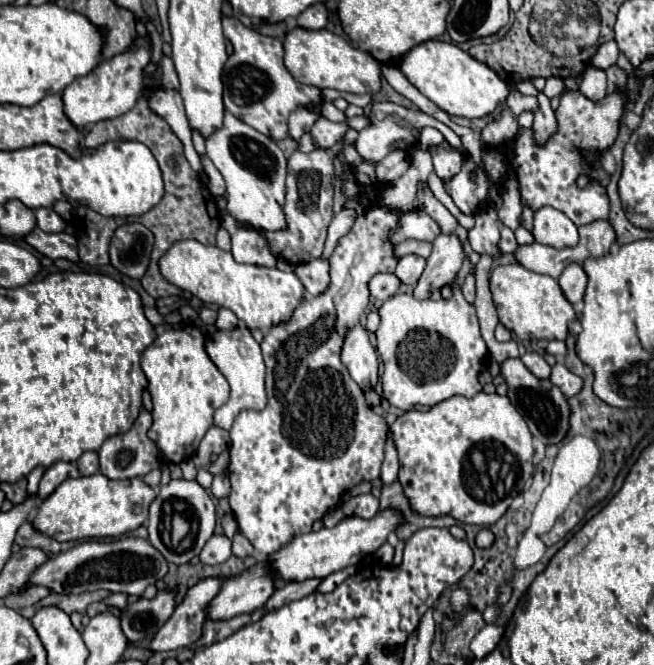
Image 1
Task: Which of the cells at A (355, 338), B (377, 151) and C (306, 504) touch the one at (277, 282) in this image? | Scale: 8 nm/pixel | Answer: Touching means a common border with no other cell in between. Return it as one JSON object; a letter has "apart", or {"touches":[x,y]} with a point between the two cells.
{"A":"apart","B":"apart","C":{"touches":[286,319]}}

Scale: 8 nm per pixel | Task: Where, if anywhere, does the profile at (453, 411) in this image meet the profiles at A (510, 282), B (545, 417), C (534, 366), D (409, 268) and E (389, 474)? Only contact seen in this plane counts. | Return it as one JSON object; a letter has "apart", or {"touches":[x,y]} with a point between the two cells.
{"A":"apart","B":{"touches":[520,415]},"C":"apart","D":"apart","E":{"touches":[397,452]}}

